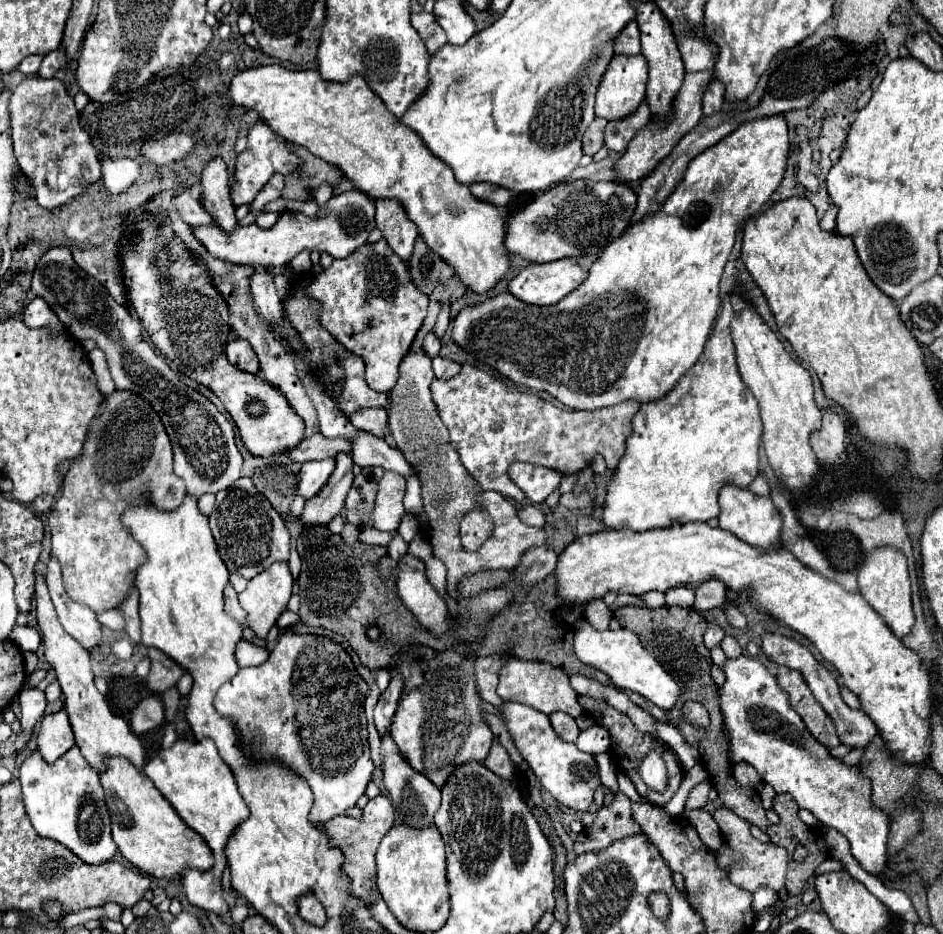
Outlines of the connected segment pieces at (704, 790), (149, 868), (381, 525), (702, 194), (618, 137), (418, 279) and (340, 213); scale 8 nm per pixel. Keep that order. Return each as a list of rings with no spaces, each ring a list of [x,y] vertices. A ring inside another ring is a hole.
[[[709,781],[699,783],[688,795],[684,814],[689,813],[693,809],[703,808],[708,802],[708,795],[711,789]]]
[[[110,761],[106,773],[100,775],[100,781],[112,819],[112,837],[120,853],[140,871],[156,879],[172,879],[180,877],[188,869],[208,871],[214,865],[214,853],[206,841],[180,819],[162,793],[142,773],[138,773],[130,761]]]
[[[386,473],[380,481],[380,489],[374,501],[374,511],[370,513],[370,521],[374,529],[394,531],[398,529],[400,517],[404,513],[402,499],[406,493],[406,479],[398,477],[398,473]]]
[[[784,115],[758,117],[758,119],[742,123],[736,131],[732,131],[722,141],[718,141],[716,145],[712,145],[710,149],[700,153],[694,161],[690,161],[690,165],[686,169],[686,175],[684,175],[684,181],[676,187],[674,195],[662,205],[662,209],[656,215],[644,217],[642,223],[632,225],[618,239],[614,239],[602,251],[602,255],[592,263],[592,267],[588,271],[588,277],[566,299],[562,299],[562,301],[558,301],[550,307],[534,307],[534,305],[526,305],[526,303],[518,301],[510,293],[500,293],[500,295],[488,297],[482,303],[466,305],[466,307],[462,307],[462,311],[454,319],[452,341],[458,347],[462,347],[464,351],[472,353],[480,363],[488,365],[490,369],[496,369],[500,375],[508,377],[512,383],[528,387],[530,391],[546,391],[570,409],[592,411],[592,409],[600,409],[600,407],[618,405],[626,399],[636,399],[640,403],[648,403],[648,401],[664,397],[664,393],[668,393],[676,385],[676,381],[700,359],[700,355],[704,351],[704,345],[706,345],[706,339],[708,339],[708,333],[710,333],[710,327],[712,327],[712,321],[714,321],[714,317],[718,313],[718,307],[720,307],[718,285],[720,285],[722,269],[724,269],[726,259],[728,259],[728,255],[732,251],[732,245],[734,245],[736,229],[750,215],[756,215],[760,211],[760,207],[778,189],[778,185],[780,185],[780,181],[784,179],[784,173],[786,173],[788,153],[790,153],[790,141],[788,141],[788,123],[786,123]]]
[[[642,101],[638,105],[638,109],[634,113],[630,113],[628,117],[624,119],[618,119],[618,121],[608,121],[606,129],[604,129],[604,135],[606,135],[606,147],[610,151],[616,151],[616,153],[622,153],[628,145],[628,141],[634,137],[634,133],[644,127],[650,119],[650,107],[646,101]]]
[[[418,237],[414,245],[412,261],[410,261],[410,277],[418,285],[418,289],[430,295],[434,287],[444,283],[452,275],[454,275],[454,269],[450,269],[450,265],[432,249],[428,249],[422,237]]]
[[[346,191],[332,197],[326,207],[318,209],[316,219],[308,219],[304,213],[282,213],[280,221],[272,229],[260,229],[258,225],[238,227],[232,233],[224,233],[220,227],[192,227],[194,235],[206,245],[206,249],[230,263],[252,263],[252,265],[274,265],[280,267],[288,263],[302,249],[326,251],[334,259],[350,255],[354,249],[366,243],[368,233],[374,229],[374,201],[358,191]]]

